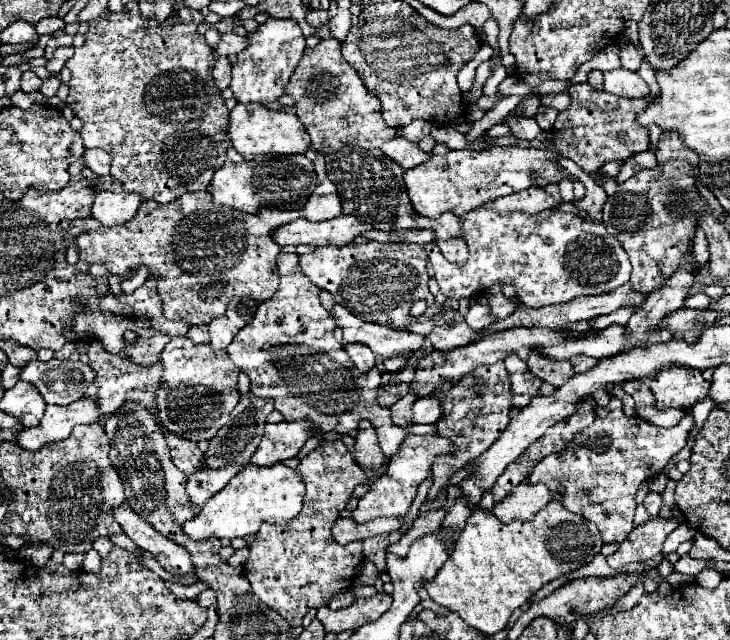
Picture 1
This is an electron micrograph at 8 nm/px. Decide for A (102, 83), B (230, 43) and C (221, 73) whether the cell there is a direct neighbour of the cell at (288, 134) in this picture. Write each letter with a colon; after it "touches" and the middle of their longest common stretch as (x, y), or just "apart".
A: touches (227, 129)
B: apart
C: apart

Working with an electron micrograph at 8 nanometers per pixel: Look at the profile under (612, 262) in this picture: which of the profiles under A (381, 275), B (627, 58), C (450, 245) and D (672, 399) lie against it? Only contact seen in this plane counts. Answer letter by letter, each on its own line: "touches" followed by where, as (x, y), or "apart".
A: touches (426, 253)
B: apart
C: touches (452, 261)
D: apart

